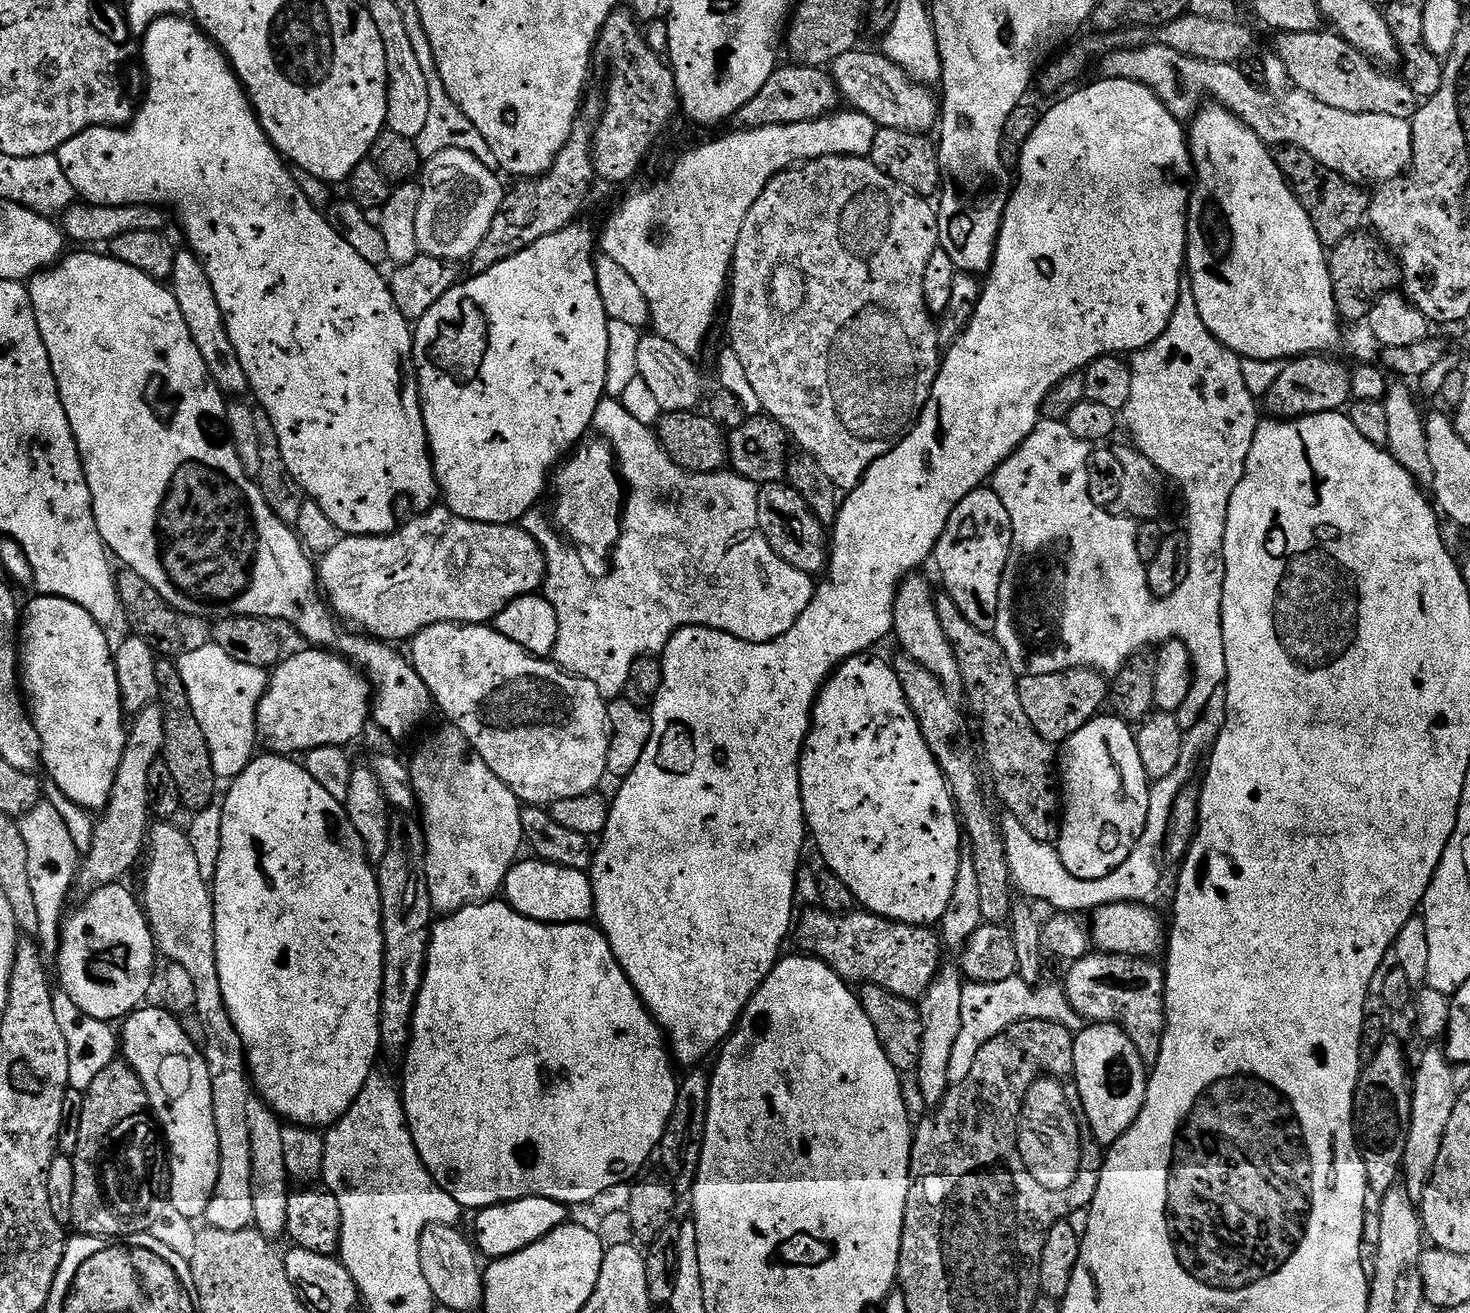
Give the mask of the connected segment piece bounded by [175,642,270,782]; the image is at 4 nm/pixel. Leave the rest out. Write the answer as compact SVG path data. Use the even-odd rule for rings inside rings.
M211 642L202 646L202 650L190 650L190 654L182 654L175 663L189 694L190 706L193 707L194 715L206 736L216 779L231 782L238 774L242 774L242 770L246 770L246 766L257 755L256 715L264 693L268 690L269 673L258 666L248 666L230 658L230 655Z

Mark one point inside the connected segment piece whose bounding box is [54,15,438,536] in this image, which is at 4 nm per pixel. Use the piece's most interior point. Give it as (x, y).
(327, 353)

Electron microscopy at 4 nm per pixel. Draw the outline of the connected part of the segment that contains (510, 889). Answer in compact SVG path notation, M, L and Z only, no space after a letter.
M539 858L521 859L506 874L503 899L512 911L545 926L579 926L593 919L596 907L588 872L558 866Z

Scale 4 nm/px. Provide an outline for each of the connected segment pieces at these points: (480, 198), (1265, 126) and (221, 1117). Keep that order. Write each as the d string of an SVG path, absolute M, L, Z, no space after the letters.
M442 150L423 165L416 219L418 246L423 255L464 262L478 250L506 193L506 185L496 175L474 154L466 154L466 150Z
M1149 42L1140 48L1118 48L1114 52L1105 52L1099 57L1099 64L1099 75L1103 79L1129 80L1154 90L1154 94L1170 110L1170 114L1174 114L1174 118L1181 122L1191 121L1205 99L1203 96L1208 95L1209 101L1228 108L1241 122L1250 126L1250 130L1254 130L1254 134L1258 134L1258 138L1262 138L1265 144L1297 144L1302 150L1306 150L1306 154L1310 154L1310 158L1322 162L1322 166L1334 170L1334 174L1342 174L1342 178L1352 184L1379 186L1403 176L1412 166L1414 142L1411 123L1402 118L1390 118L1390 114L1350 114L1346 110L1334 110L1334 106L1326 106L1326 102L1318 102L1318 98L1299 90L1275 96L1259 83L1256 85L1236 64L1199 60L1159 42Z
M156 822L151 825L146 841L148 869L144 872L142 907L159 955L163 959L165 956L165 961L183 966L190 973L190 978L194 978L194 1014L204 1024L202 1051L210 1070L210 1086L214 1094L214 1124L218 1126L220 1169L218 1186L206 1206L202 1220L210 1228L242 1230L251 1228L254 1224L252 1151L250 1125L246 1118L246 1102L250 1102L253 1096L248 1058L244 1055L244 1043L222 998L210 882L202 878L187 831L183 827L175 828L174 825L172 822Z

